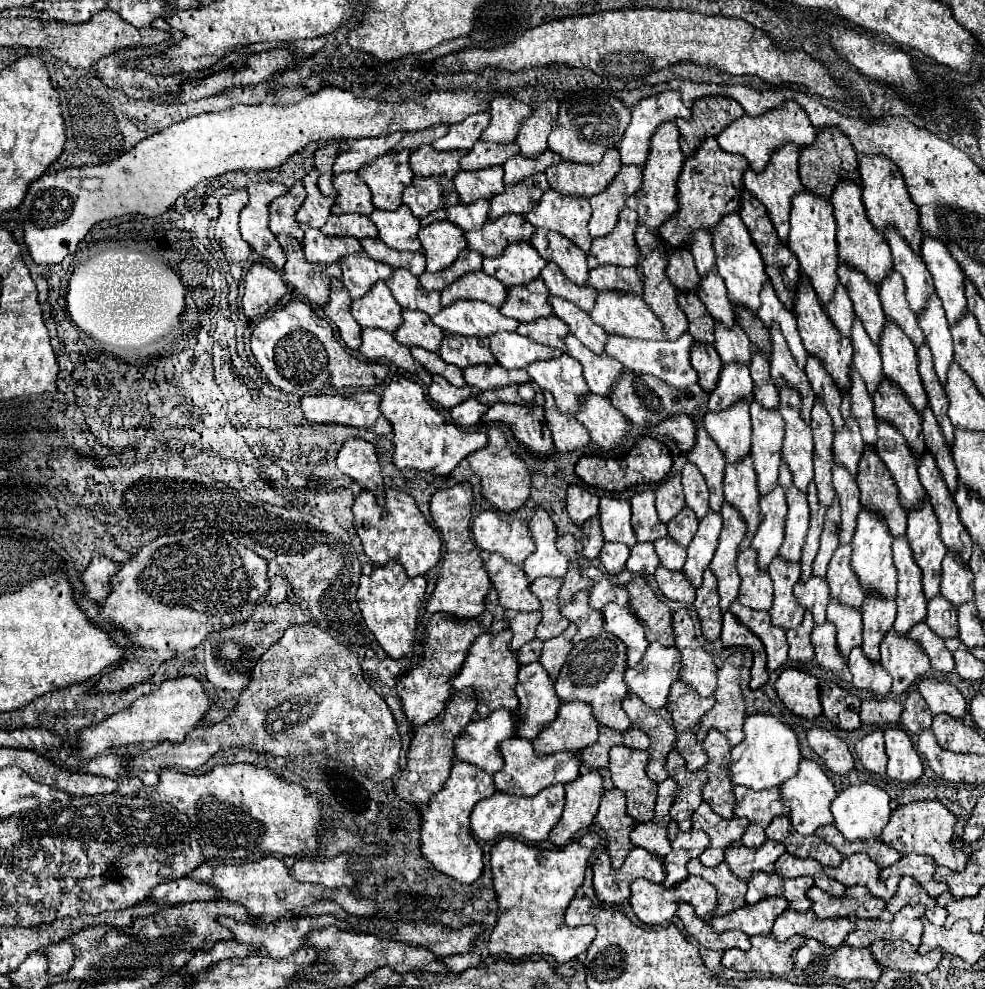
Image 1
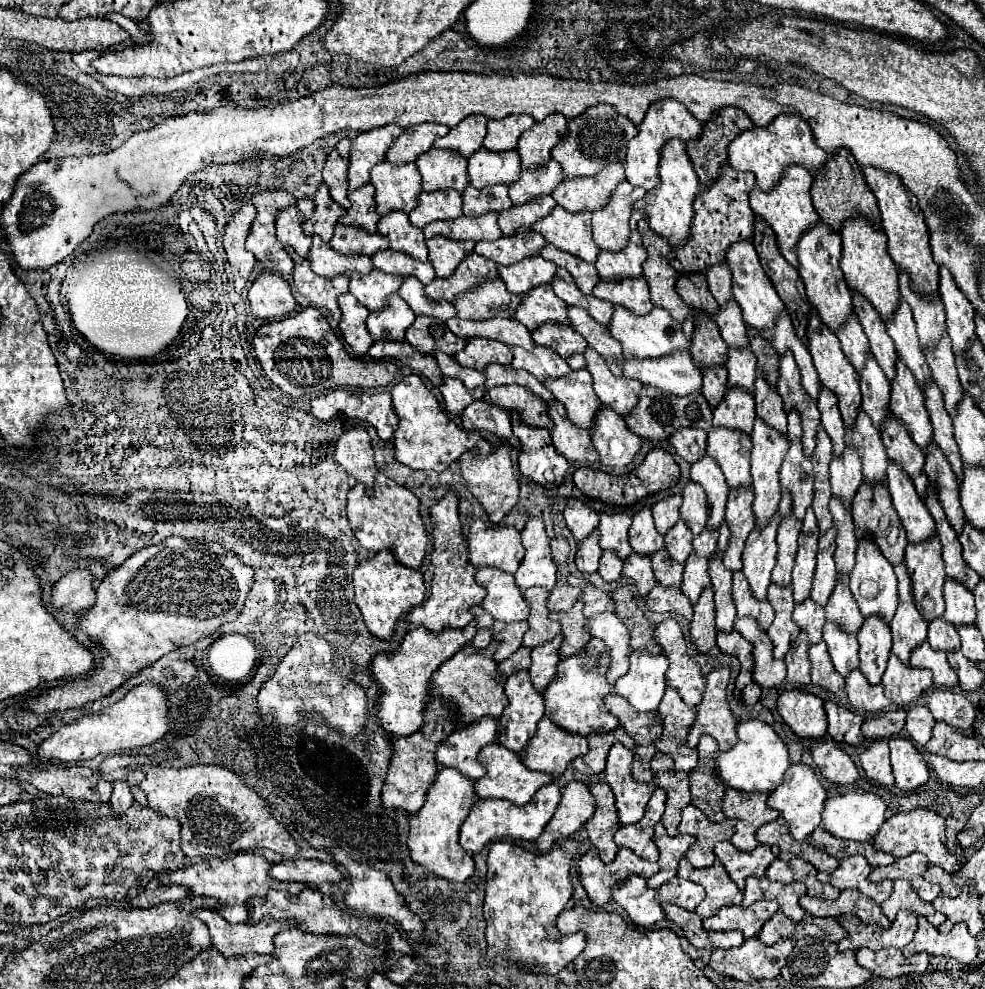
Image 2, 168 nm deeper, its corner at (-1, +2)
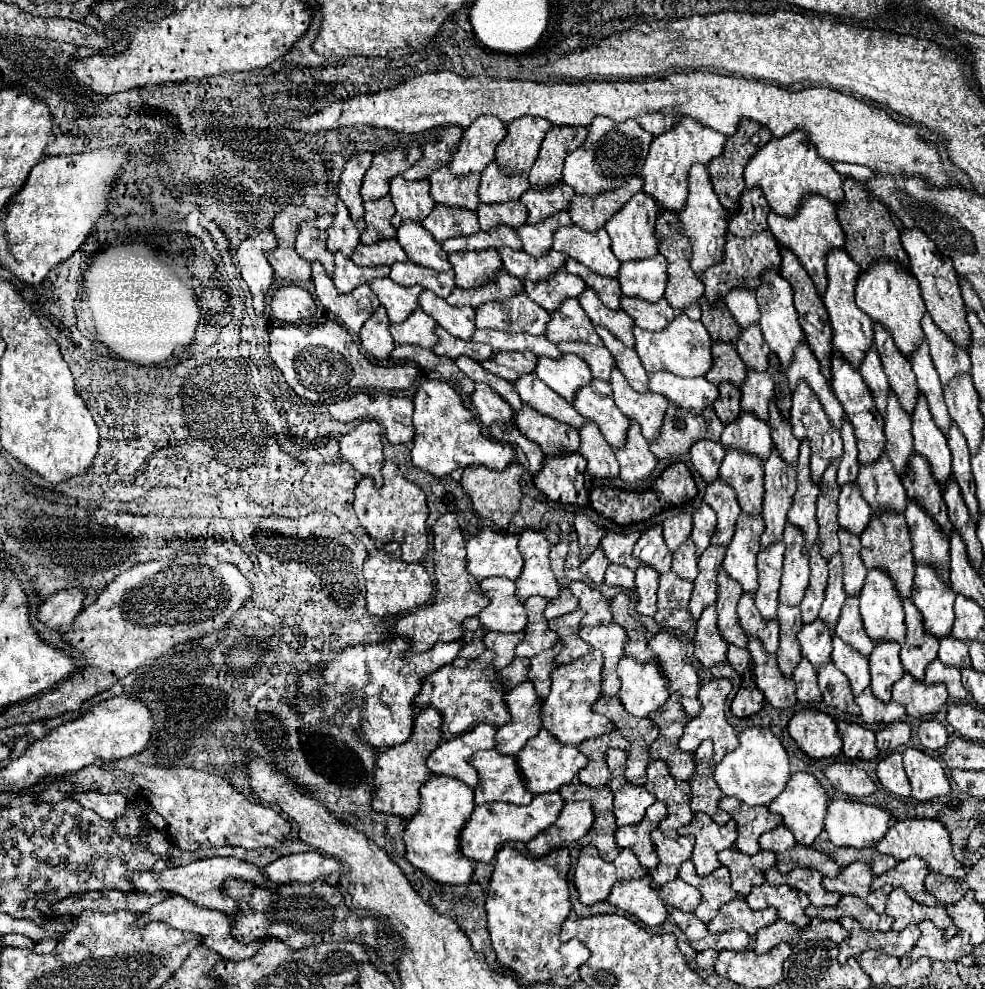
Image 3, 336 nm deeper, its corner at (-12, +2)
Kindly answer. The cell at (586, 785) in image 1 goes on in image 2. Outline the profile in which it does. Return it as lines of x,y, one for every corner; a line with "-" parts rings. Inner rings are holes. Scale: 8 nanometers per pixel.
570,782
564,788
564,800
560,800
552,820
536,840
536,848
548,852
556,840
568,838
572,832
580,830
594,810
596,806
592,804
592,796
588,796
588,786
582,782

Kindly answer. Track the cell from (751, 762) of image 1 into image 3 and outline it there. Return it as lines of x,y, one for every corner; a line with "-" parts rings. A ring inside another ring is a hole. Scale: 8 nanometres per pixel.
751,726
739,734
739,748
715,766
715,780
725,796
735,796
749,806
769,806
787,786
791,776
789,756
781,740
765,726

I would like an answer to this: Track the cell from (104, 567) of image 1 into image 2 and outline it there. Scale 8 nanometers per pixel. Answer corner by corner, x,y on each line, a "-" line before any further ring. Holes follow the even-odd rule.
72,570
52,588
50,606
54,610
82,614
88,606
94,604
94,598
96,592
92,586
92,574
88,570

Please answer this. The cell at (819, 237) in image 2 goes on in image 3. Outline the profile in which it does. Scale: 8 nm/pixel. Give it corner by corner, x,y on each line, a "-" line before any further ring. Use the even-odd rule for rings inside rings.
833,248
831,252
827,252
825,270
827,270
827,282
829,284
827,284
827,290
823,294
823,304
829,312
829,322
833,328
833,348
837,352
841,352
841,356
845,356
853,366
859,366
867,348
873,342
873,322
855,304
855,284
857,284
857,276
859,276
861,268
851,260
851,256
845,250

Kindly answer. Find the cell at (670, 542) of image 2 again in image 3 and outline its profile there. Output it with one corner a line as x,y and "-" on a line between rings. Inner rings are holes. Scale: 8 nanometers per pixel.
687,538
673,554
673,570
681,578
693,582
697,576
697,562
699,562
699,556
695,552
695,544
691,544
691,538

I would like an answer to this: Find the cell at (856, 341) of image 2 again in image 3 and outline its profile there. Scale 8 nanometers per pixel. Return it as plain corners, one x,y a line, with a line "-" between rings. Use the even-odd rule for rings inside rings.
871,344
869,350
865,352
863,362
861,362
861,366
859,366
859,372
861,372
861,376
863,376
865,382
867,382
867,386
869,386
871,392
873,392
877,410
885,416
889,382
887,382
887,376
885,376
885,372
883,372
883,366
879,364
879,354
875,352
875,344

